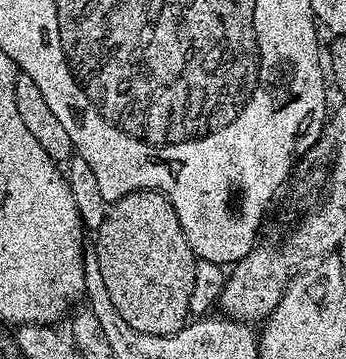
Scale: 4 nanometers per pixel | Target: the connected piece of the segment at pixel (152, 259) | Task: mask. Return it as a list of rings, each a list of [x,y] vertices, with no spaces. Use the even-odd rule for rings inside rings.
[[[136,190],[123,196],[106,209],[105,219],[95,231],[95,238],[99,272],[103,272],[103,284],[107,284],[107,292],[119,316],[123,316],[123,320],[127,320],[127,324],[140,334],[167,336],[182,330],[191,318],[191,287],[195,285],[198,257],[191,244],[187,244],[187,236],[183,236],[179,216],[168,196],[158,190]]]

